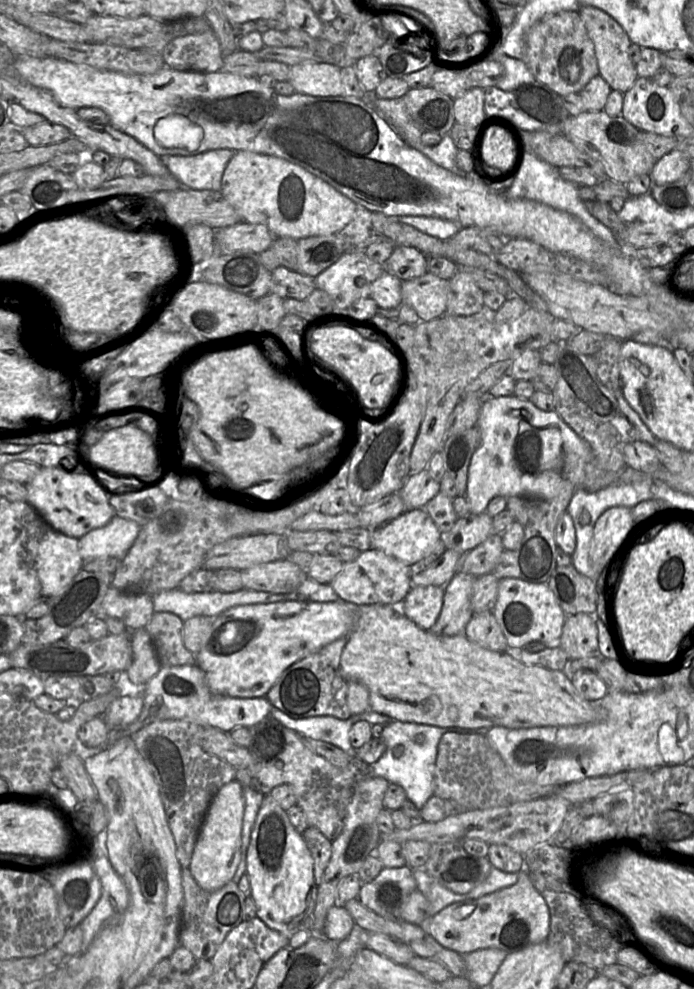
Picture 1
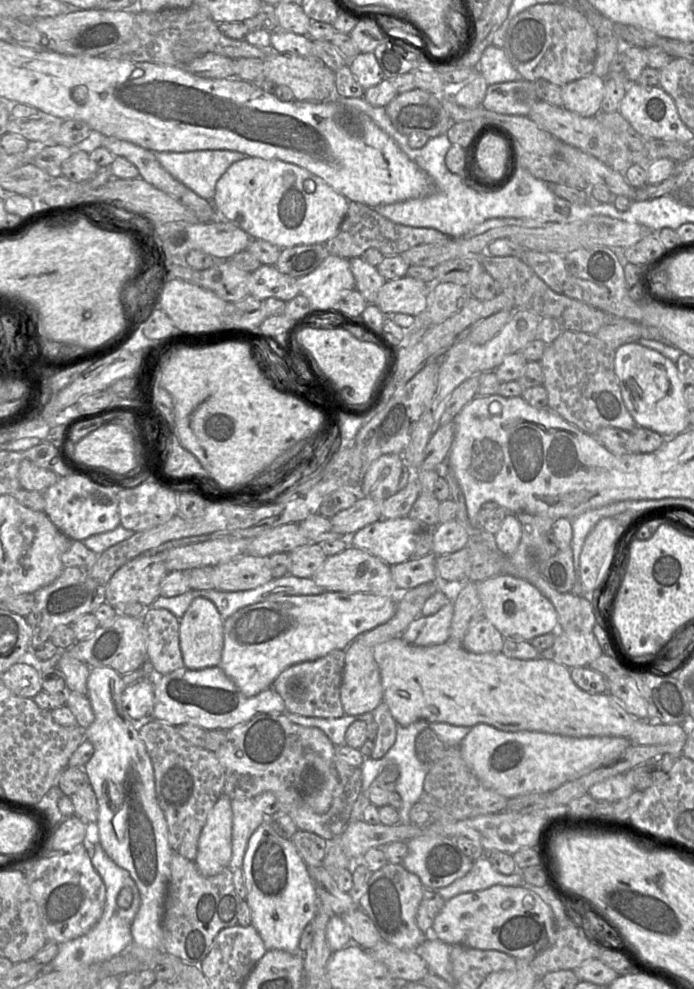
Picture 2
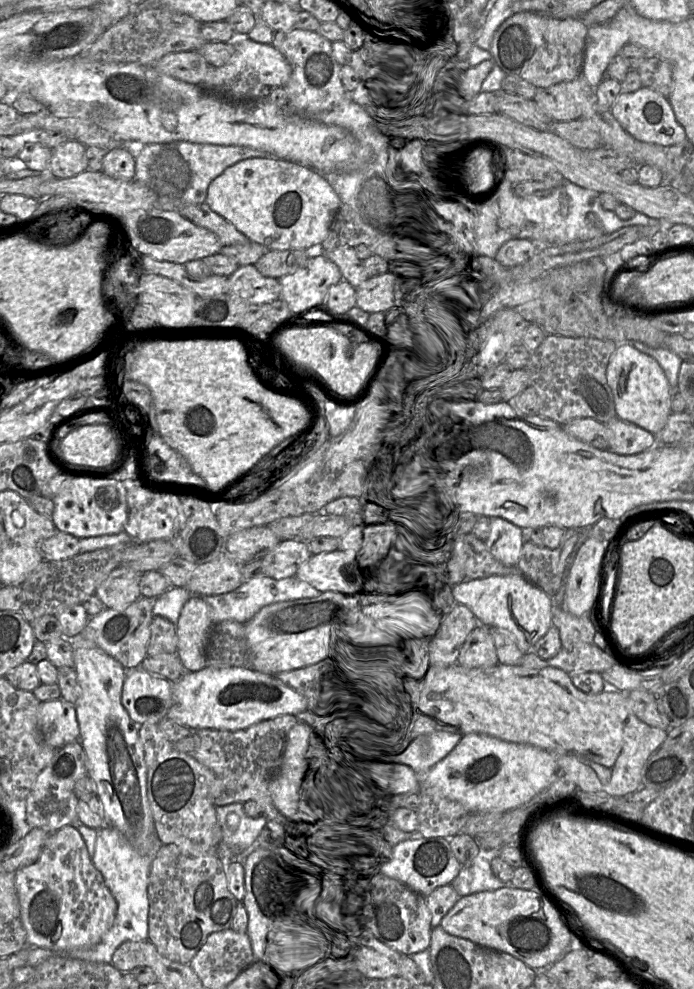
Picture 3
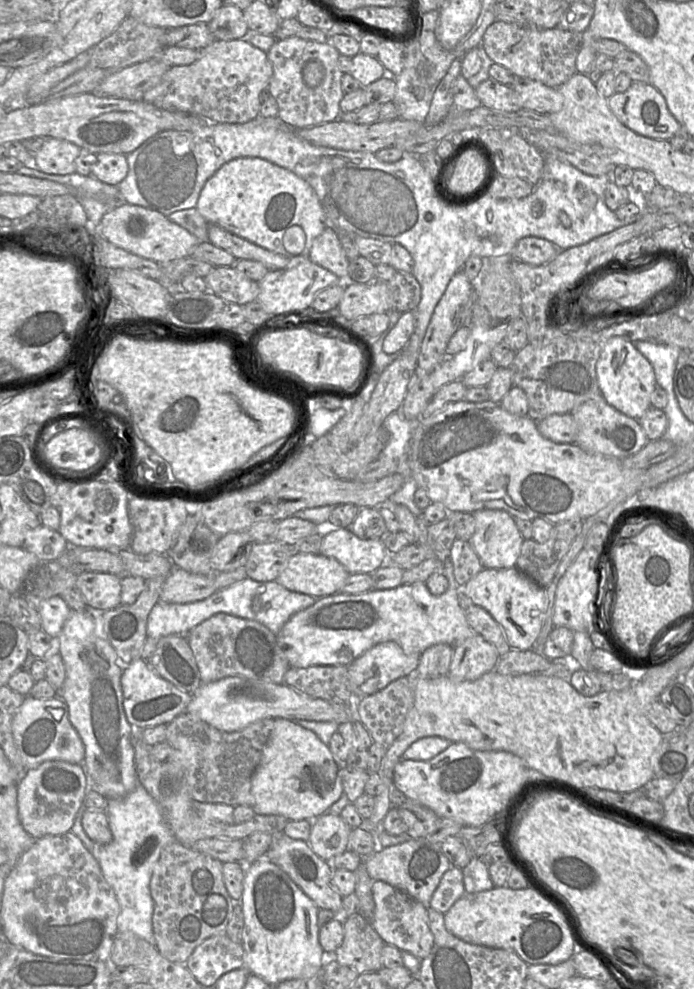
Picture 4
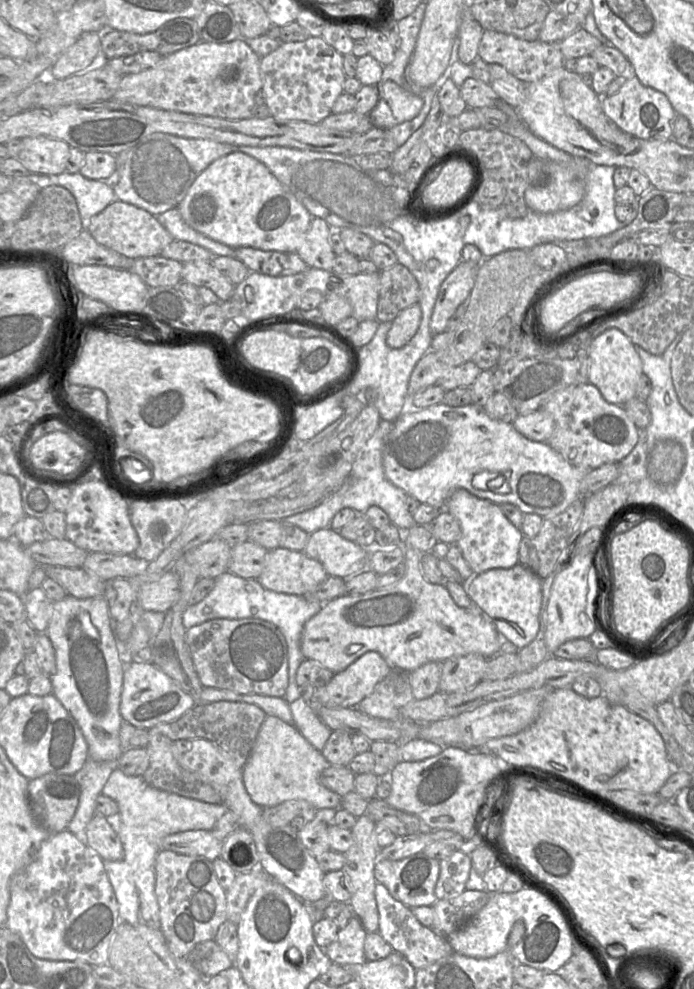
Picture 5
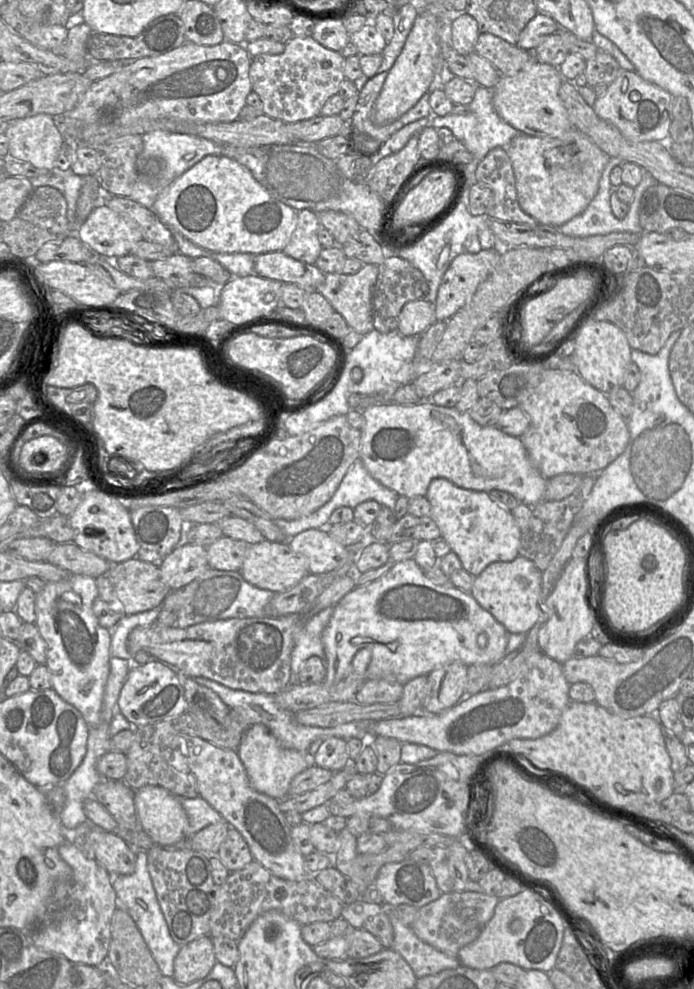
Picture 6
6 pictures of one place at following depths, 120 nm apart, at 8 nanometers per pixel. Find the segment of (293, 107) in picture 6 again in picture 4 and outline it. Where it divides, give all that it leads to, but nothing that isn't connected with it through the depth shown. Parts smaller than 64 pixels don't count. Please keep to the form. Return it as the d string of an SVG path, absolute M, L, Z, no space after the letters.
M297 36L276 40L267 52L273 68L268 89L278 103L280 122L294 129L303 129L340 117L340 102L345 93L341 86L343 73L338 66L339 55L329 42L320 43Z

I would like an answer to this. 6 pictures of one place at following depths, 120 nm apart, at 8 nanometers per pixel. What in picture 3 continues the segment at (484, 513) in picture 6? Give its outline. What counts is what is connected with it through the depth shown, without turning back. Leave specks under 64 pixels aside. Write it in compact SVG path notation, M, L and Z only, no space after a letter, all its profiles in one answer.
M493 517L491 532L485 540L490 553L506 566L516 566L524 544L523 529L502 518Z

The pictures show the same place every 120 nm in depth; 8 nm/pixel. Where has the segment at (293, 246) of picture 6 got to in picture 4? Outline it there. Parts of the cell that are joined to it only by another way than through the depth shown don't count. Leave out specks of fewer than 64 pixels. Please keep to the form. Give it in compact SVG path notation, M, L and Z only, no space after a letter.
M331 225L313 241L307 258L334 273L342 282L349 282L350 260L342 249L338 231Z

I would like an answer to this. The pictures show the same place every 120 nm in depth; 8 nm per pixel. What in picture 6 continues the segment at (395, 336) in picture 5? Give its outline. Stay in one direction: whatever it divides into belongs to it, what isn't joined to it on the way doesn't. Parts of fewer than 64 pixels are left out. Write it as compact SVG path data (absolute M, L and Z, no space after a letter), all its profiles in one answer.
M414 300L402 307L397 331L404 336L421 335L434 322L435 304L429 300Z

